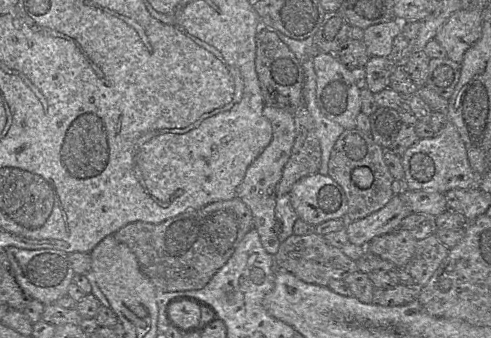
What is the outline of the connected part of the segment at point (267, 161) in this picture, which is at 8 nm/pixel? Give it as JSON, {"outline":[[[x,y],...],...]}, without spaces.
{"outline":[[[264,105],[263,115],[271,124],[272,140],[247,168],[242,182],[236,189],[236,197],[250,209],[254,229],[257,230],[265,251],[271,255],[275,255],[281,243],[278,239],[278,235],[273,232],[273,225],[276,221],[275,189],[281,178],[283,168],[290,156],[295,138],[295,130],[292,118],[293,114],[283,113],[275,108]]]}

